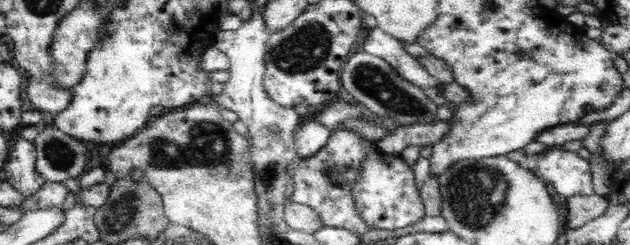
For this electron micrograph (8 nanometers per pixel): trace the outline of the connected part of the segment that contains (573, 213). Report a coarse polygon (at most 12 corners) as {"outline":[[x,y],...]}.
{"outline":[[605,197],[567,199],[566,229],[581,228],[608,207]]}

